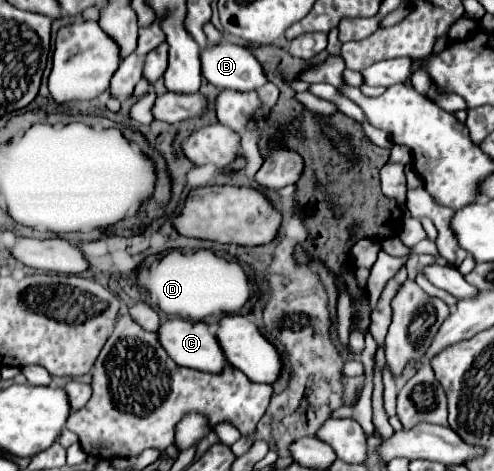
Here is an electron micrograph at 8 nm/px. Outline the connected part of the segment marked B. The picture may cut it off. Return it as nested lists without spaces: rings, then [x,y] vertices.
[[[212,44],[200,52],[202,76],[216,88],[256,90],[268,82],[254,54],[238,44]]]

